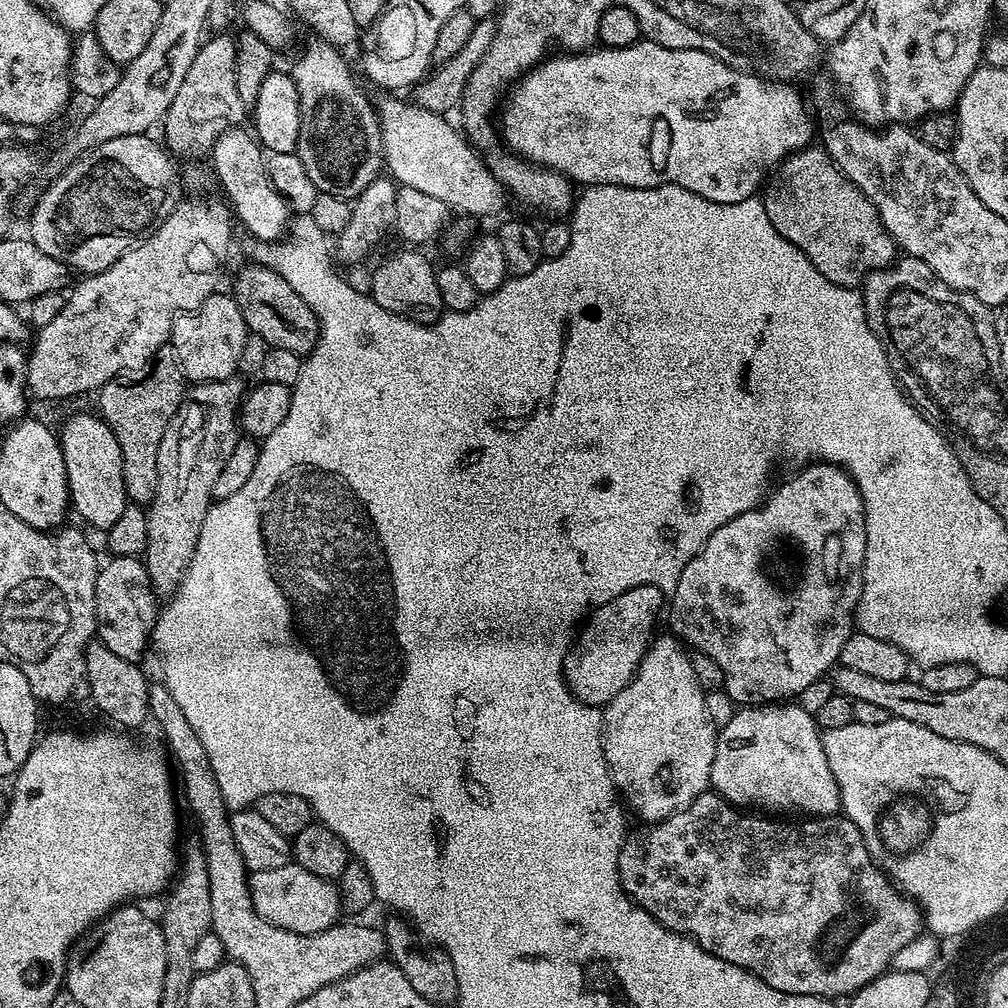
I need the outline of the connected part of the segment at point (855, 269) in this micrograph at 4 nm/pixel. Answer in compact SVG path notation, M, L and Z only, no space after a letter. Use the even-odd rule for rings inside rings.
M822 146L801 148L800 151L793 152L792 155L786 157L778 165L776 171L769 175L763 185L762 199L766 206L766 215L770 217L770 222L774 222L774 230L778 230L778 234L782 234L782 238L786 238L791 244L798 246L798 250L802 250L802 254L806 254L806 258L810 258L810 262L814 262L816 269L826 278L830 278L830 282L834 282L838 286L859 289L863 285L864 280L874 270L886 268L897 259L898 249L896 243L893 242L891 234L886 230L886 226L882 222L874 202L870 202L870 198L866 198L866 194L862 194L862 190L858 190L858 186L854 186L854 182L850 182L850 178L846 178L846 174L842 174L840 167L830 159L827 150Z

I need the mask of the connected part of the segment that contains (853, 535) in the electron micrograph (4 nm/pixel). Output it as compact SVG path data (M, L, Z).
M812 462L801 468L804 469L797 476L790 477L776 493L773 491L759 506L751 508L746 514L738 514L738 518L726 522L726 526L718 526L718 530L710 534L700 553L689 562L686 570L682 570L682 578L678 578L678 586L670 594L671 631L689 649L706 654L709 658L714 658L714 662L718 662L724 679L723 691L730 694L737 706L784 702L789 698L799 697L800 692L810 686L810 682L825 679L825 676L837 667L842 646L846 646L846 638L854 631L856 607L864 594L862 582L868 539L864 525L864 500L860 496L858 486L851 476L836 464Z

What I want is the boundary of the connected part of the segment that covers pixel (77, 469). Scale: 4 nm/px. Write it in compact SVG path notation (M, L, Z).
M80 412L65 422L64 429L59 429L58 439L66 462L71 511L77 512L92 528L107 530L114 526L122 510L130 506L122 478L122 450L118 438L114 438L114 430L99 415Z

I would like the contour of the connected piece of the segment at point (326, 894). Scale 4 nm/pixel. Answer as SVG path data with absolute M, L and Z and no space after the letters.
M295 862L278 866L278 870L258 870L251 873L248 889L254 902L254 910L266 922L282 926L294 934L318 934L341 919L340 893L337 885L330 880L310 874Z

